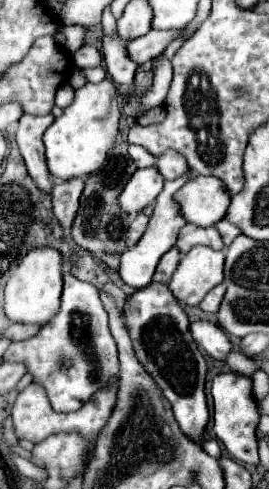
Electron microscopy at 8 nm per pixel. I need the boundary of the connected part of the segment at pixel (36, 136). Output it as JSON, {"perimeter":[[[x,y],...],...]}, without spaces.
{"perimeter":[[[23,115],[19,119],[19,129],[17,129],[17,145],[19,145],[19,151],[25,159],[25,165],[27,165],[27,171],[29,175],[33,177],[33,181],[43,189],[43,191],[51,191],[51,183],[49,183],[49,171],[47,171],[47,165],[45,165],[45,147],[43,147],[43,133],[45,129],[53,123],[53,115],[41,115],[41,117],[35,117],[35,115]]]}

